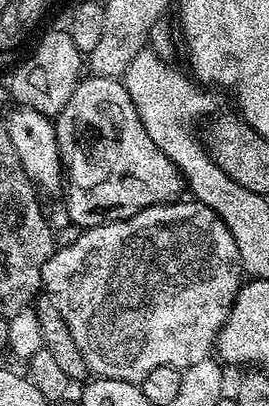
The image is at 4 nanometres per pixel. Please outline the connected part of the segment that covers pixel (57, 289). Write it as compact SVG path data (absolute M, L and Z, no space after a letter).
M177 199L167 205L155 205L146 211L138 211L125 221L111 221L93 229L83 230L69 245L64 245L53 252L42 269L43 292L58 307L62 319L66 319L66 327L70 327L70 335L74 335L74 343L78 343L78 351L82 351L82 359L86 359L89 370L96 377L109 377L119 381L139 383L154 371L154 367L174 367L178 370L190 368L194 363L206 360L217 344L222 327L230 315L232 305L240 293L242 284L242 266L238 255L238 243L234 243L234 235L226 227L224 220L214 210L195 199Z

